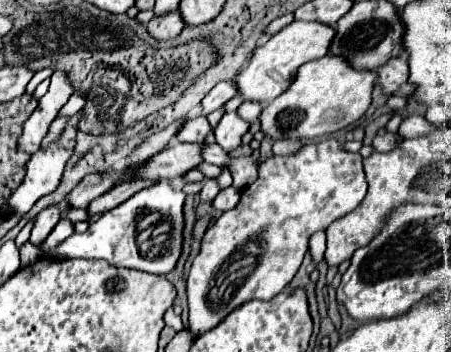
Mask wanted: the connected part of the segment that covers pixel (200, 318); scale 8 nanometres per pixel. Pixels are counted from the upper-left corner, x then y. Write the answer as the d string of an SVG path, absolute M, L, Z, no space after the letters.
M329 138L315 144L305 144L295 156L273 156L259 164L257 182L241 192L241 202L233 210L223 212L223 216L209 226L201 240L201 250L191 264L187 294L189 328L195 336L213 330L235 308L249 300L271 300L293 280L307 252L311 234L325 230L333 220L345 216L363 202L367 182L361 160L363 158L359 154L341 150L339 140Z

